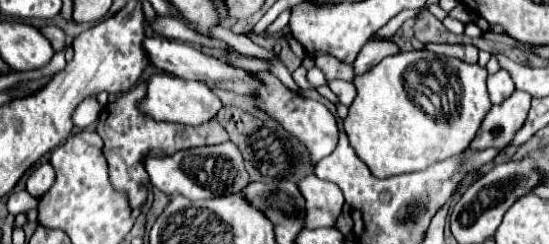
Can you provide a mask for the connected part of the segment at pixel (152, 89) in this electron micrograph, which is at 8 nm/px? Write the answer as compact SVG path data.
M155 74L149 80L147 86L147 96L141 102L141 112L145 116L151 116L153 120L161 122L177 122L177 124L187 124L187 126L199 126L209 122L211 118L217 116L217 112L223 108L221 100L211 92L209 86L203 82L189 82L183 78L175 78L171 74Z

